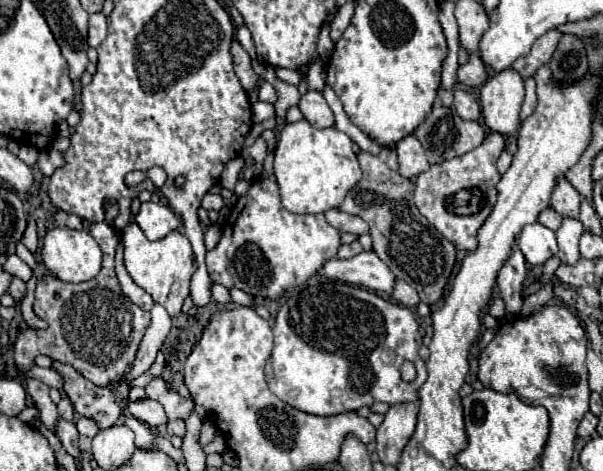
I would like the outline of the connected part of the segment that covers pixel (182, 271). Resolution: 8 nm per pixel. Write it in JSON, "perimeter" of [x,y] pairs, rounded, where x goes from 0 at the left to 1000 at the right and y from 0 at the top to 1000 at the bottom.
{"perimeter":[[[214,473],[204,486],[204,520],[207,520],[207,567],[224,605],[244,618],[257,643],[270,648],[284,673],[294,673],[300,665],[307,631],[313,626],[313,601],[320,575],[327,575],[313,507],[297,490],[287,490],[264,512],[247,512],[227,473]]]}

